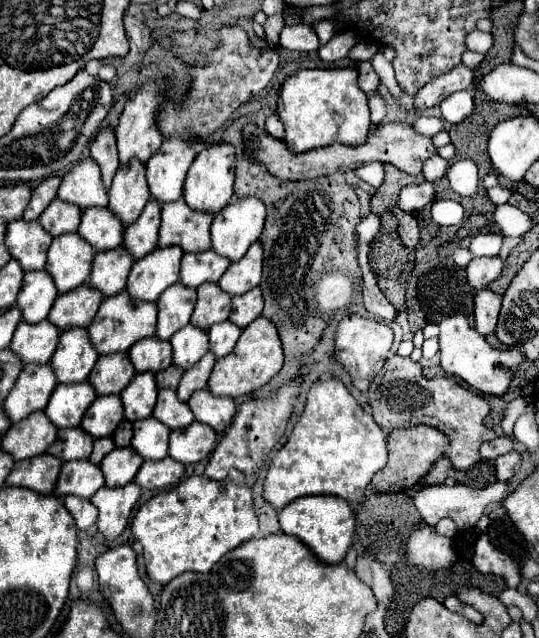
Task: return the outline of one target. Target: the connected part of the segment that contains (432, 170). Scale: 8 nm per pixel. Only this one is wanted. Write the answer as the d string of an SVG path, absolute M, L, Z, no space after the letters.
M433 154L425 164L423 164L423 174L425 174L425 180L429 182L435 182L437 178L441 178L449 168L449 162L445 158L441 158L439 154Z

